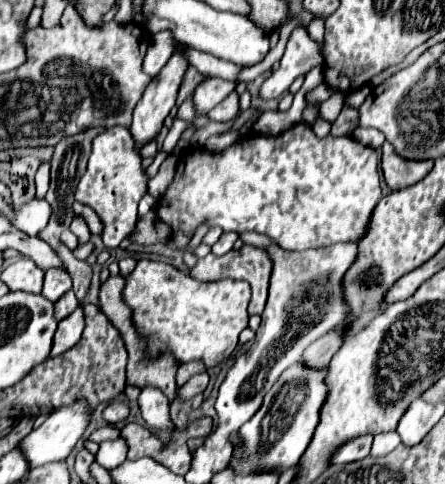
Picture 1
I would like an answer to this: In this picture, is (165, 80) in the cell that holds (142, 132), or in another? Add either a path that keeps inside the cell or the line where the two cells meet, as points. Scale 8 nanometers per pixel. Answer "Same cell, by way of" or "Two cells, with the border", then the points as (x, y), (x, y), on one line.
Same cell, by way of (143, 133), (154, 118)

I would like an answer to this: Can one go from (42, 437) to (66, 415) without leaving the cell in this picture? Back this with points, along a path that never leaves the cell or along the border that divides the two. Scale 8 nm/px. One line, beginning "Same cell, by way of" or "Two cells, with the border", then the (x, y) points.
Same cell, by way of (58, 434)

